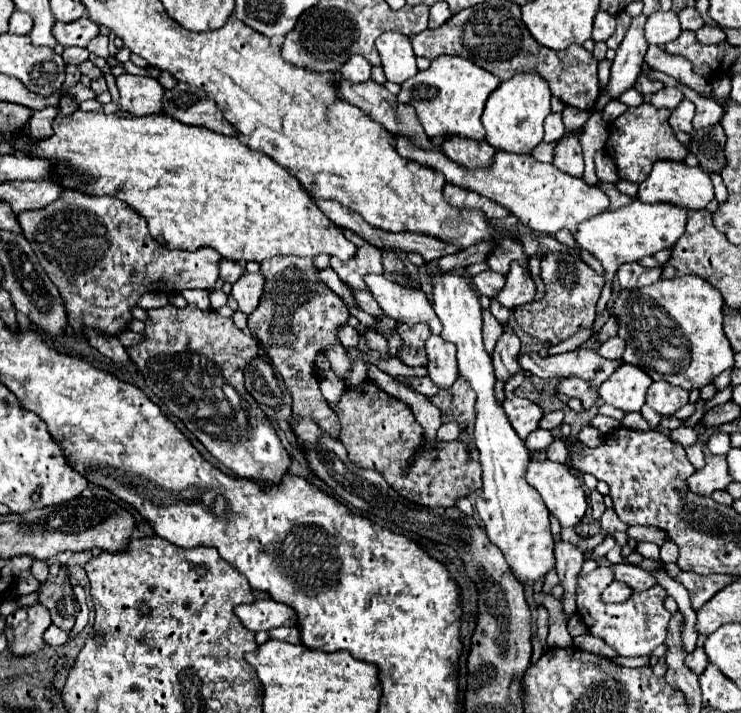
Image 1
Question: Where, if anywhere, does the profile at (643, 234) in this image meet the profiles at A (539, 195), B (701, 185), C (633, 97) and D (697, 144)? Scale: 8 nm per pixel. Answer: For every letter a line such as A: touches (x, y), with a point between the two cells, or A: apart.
A: touches (588, 219)
B: touches (663, 202)
C: apart
D: apart

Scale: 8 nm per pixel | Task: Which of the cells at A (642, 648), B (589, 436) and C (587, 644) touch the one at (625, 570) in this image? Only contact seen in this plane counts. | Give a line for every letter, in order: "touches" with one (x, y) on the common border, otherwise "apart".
A: touches (646, 589)
B: apart
C: apart

